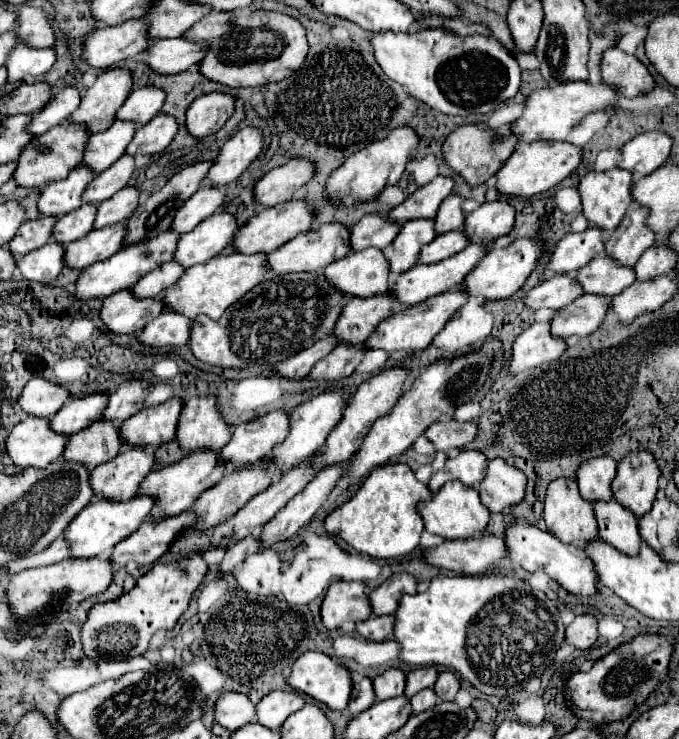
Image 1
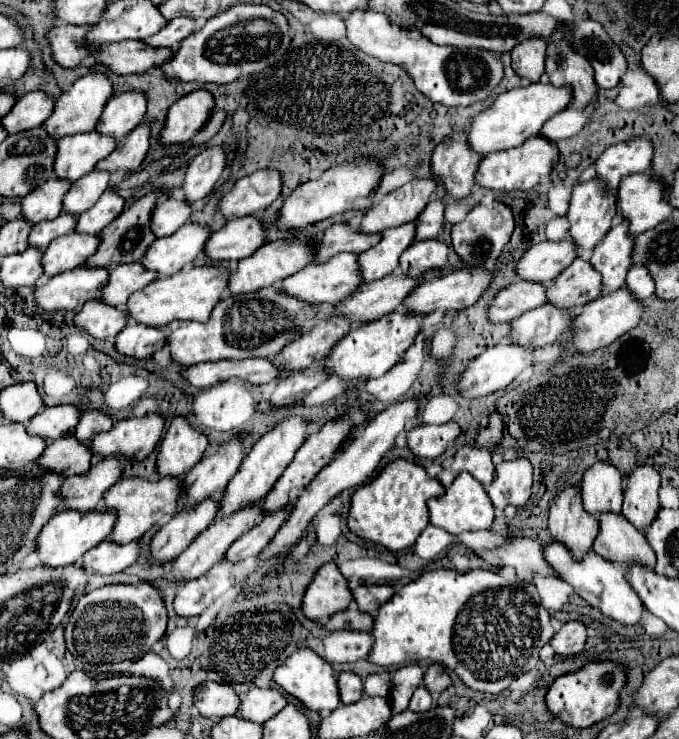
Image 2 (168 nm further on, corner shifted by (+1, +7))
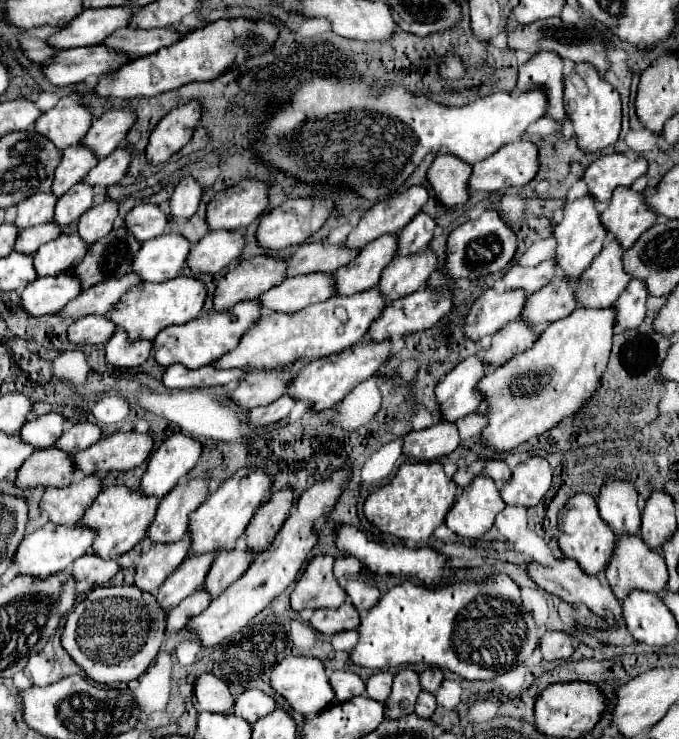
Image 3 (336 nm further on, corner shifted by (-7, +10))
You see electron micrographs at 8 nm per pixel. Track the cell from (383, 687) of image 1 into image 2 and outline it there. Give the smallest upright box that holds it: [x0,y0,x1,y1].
[364,671,392,697]

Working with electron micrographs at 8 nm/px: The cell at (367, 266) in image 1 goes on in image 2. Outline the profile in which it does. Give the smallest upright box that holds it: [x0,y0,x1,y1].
[282,253,362,305]

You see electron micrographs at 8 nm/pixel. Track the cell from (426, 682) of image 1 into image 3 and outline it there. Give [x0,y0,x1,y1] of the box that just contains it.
[384,670,422,720]

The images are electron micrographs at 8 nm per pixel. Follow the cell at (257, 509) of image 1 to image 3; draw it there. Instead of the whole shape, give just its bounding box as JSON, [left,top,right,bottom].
[156,554,216,610]

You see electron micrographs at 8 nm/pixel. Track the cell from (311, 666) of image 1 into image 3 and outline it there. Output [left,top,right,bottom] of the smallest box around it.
[270,656,334,714]

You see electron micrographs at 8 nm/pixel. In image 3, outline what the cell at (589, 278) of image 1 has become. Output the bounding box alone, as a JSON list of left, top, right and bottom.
[520,278,578,326]

